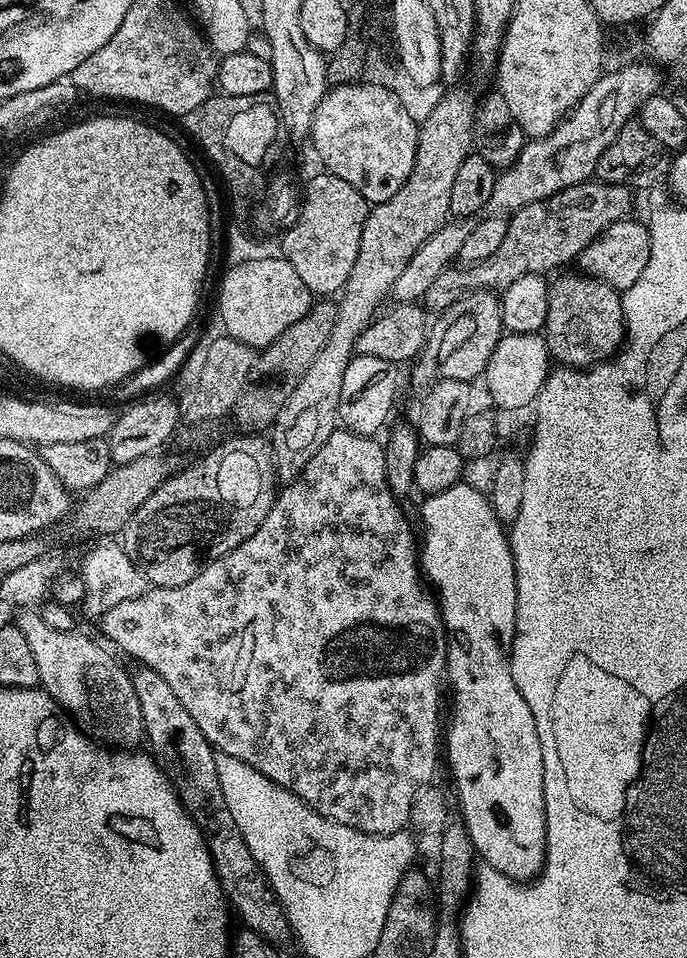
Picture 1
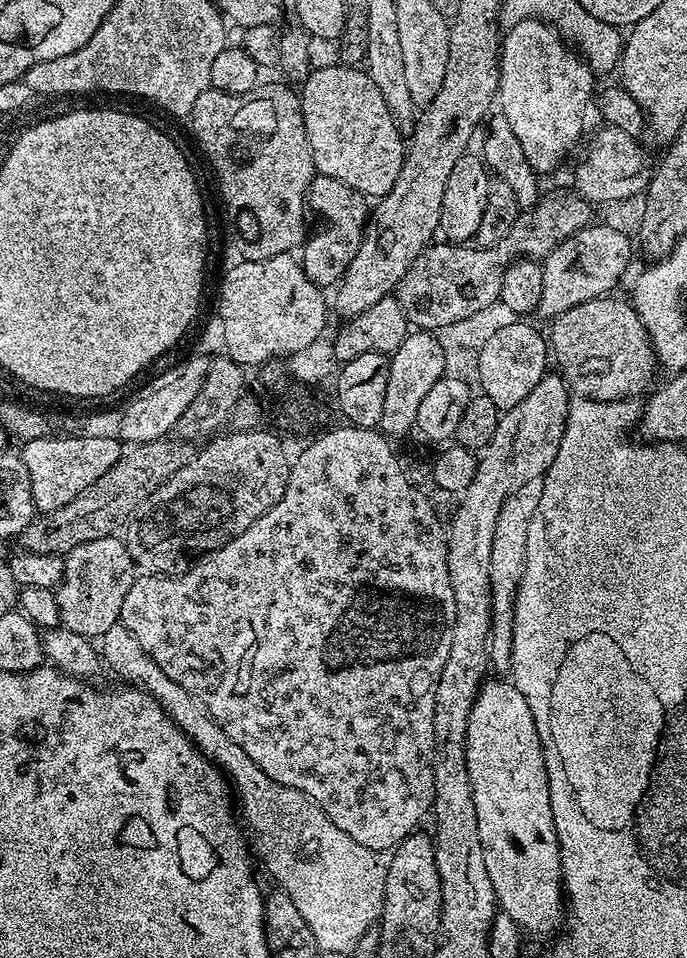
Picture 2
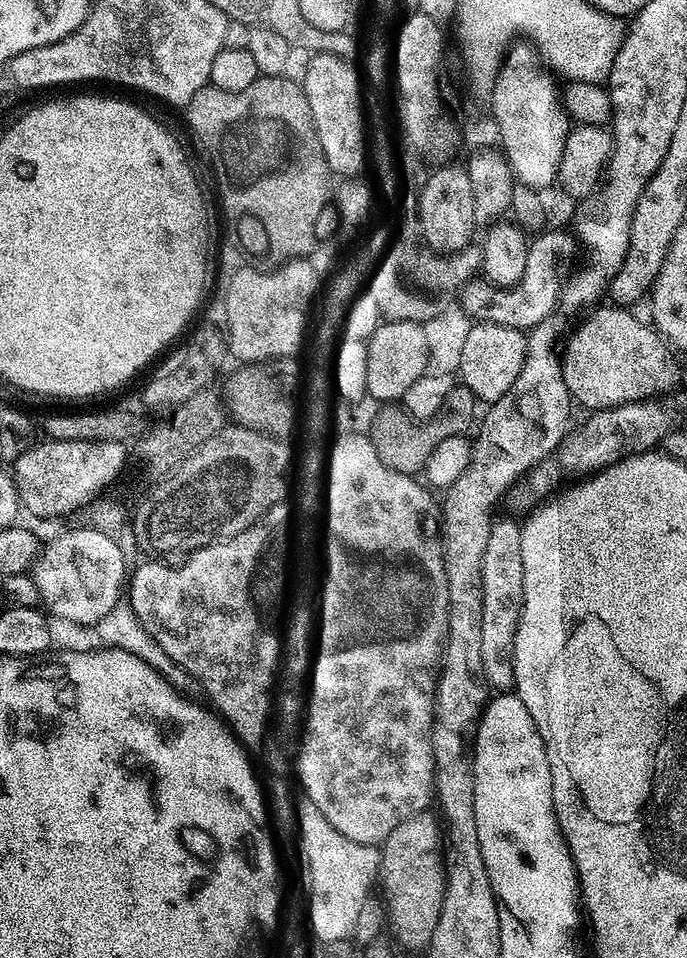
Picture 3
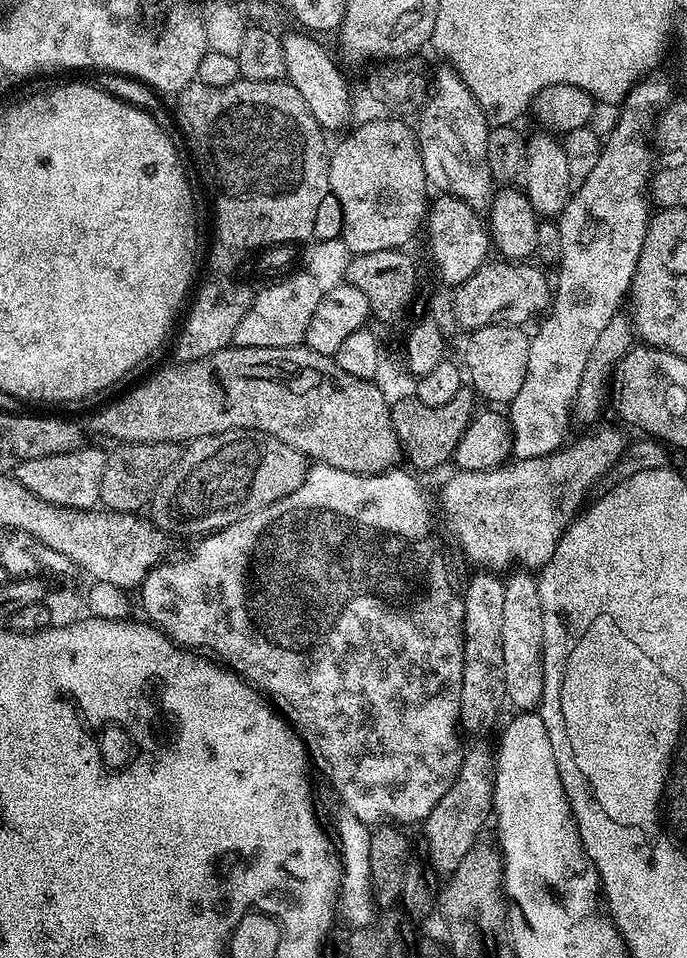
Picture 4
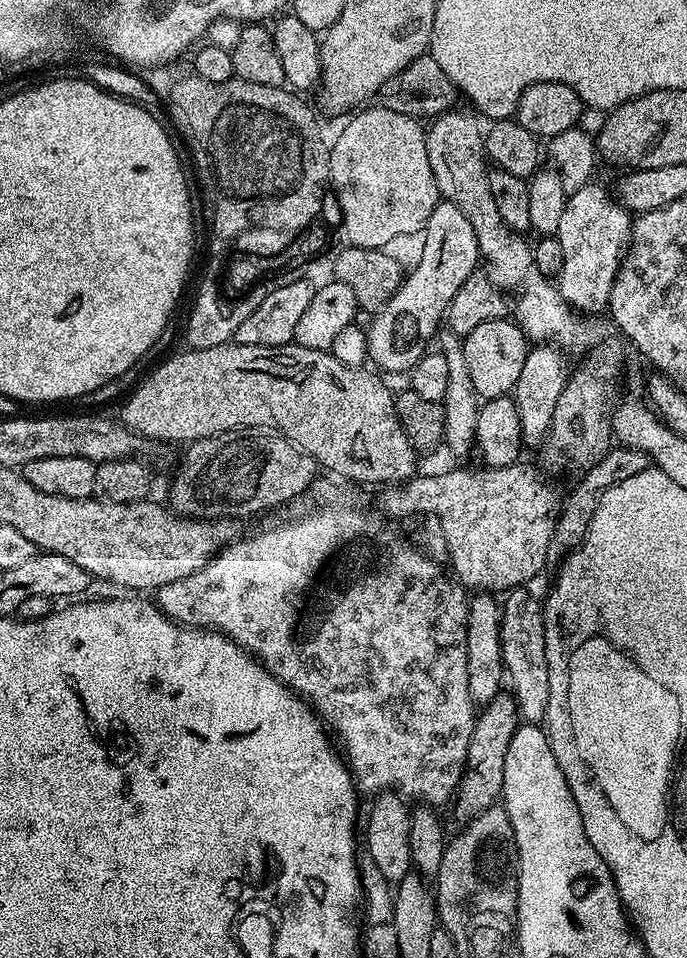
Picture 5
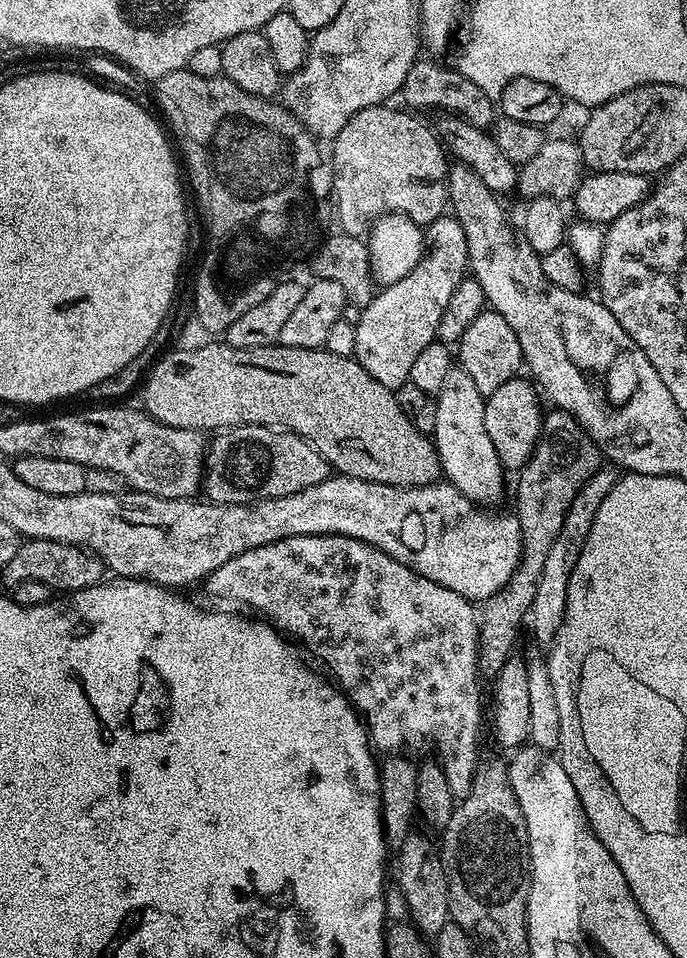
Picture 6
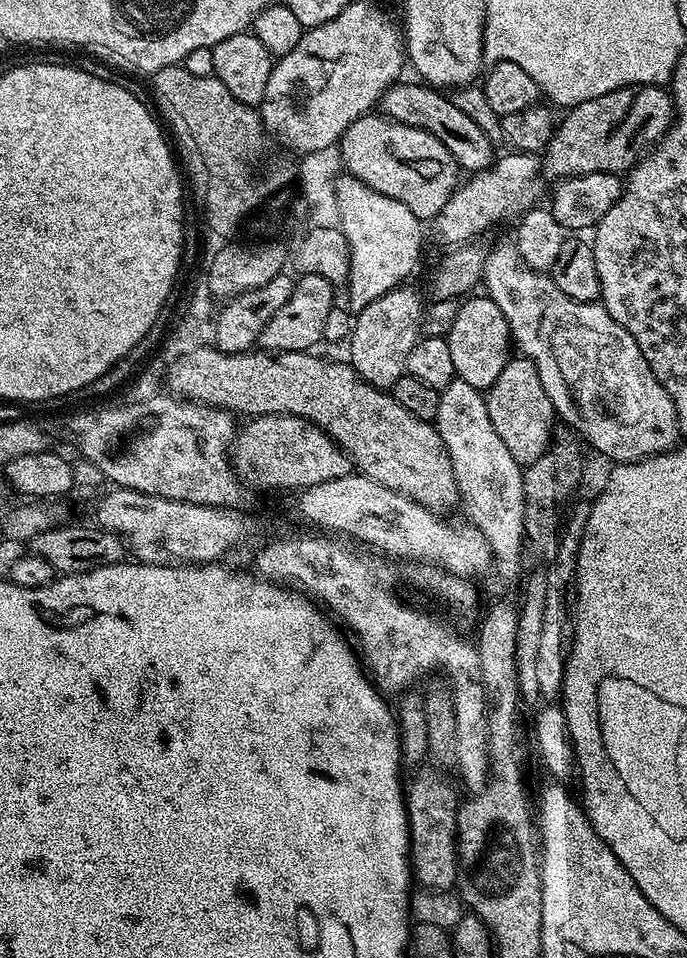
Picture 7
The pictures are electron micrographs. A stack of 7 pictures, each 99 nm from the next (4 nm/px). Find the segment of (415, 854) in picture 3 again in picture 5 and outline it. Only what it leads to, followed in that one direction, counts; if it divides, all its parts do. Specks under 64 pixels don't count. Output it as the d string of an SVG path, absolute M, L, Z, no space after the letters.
M512 694L495 696L492 701L483 705L476 717L476 725L470 734L470 750L468 751L468 769L456 789L454 805L456 812L463 818L471 818L482 810L493 807L504 790L504 759L506 750L510 750L510 742L518 727L516 698Z

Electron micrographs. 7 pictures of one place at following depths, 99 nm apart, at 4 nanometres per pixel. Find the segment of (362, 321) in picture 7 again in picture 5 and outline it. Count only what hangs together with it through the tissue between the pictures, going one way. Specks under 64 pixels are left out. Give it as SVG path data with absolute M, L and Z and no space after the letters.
M447 202L437 204L434 214L430 214L426 222L422 239L424 245L420 248L420 257L412 272L410 268L399 290L369 319L372 321L366 324L367 359L376 363L375 367L381 373L411 373L412 367L429 351L431 344L428 343L431 340L433 343L441 327L439 324L445 319L459 287L477 271L481 263L478 238L474 236L474 229L466 214L462 214L458 206Z

